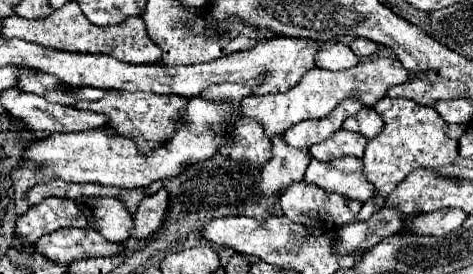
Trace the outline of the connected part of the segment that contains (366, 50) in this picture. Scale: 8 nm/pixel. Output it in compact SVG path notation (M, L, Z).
M354 39L354 43L350 45L350 49L358 55L358 57L372 57L372 55L378 55L382 45L376 45L374 41L370 39Z

